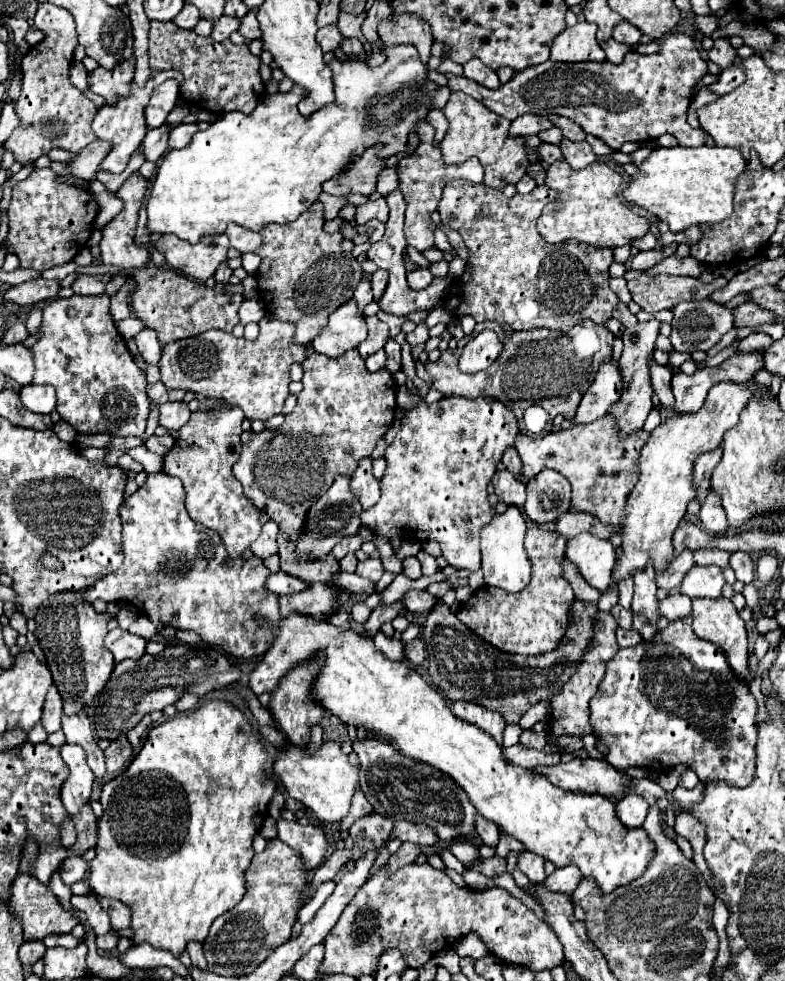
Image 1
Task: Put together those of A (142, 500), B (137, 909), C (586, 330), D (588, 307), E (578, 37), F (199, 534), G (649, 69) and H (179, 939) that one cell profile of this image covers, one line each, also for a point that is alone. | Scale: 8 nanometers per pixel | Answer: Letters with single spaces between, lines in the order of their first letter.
A F
B H
C
D
E
G

